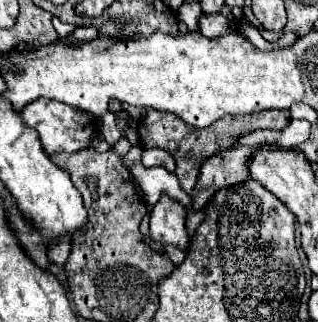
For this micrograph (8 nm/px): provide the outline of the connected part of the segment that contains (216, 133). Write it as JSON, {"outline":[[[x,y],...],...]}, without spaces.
{"outline":[[[147,109],[137,131],[139,131],[139,145],[143,149],[163,147],[175,157],[175,161],[177,161],[175,175],[181,179],[183,189],[191,191],[195,185],[199,167],[205,163],[205,159],[209,159],[221,151],[227,151],[245,133],[251,133],[257,129],[285,129],[289,125],[289,121],[291,121],[289,111],[261,111],[261,113],[249,113],[249,115],[229,115],[229,119],[227,117],[219,119],[219,121],[215,121],[215,125],[209,125],[205,129],[195,129],[169,111]]]}

